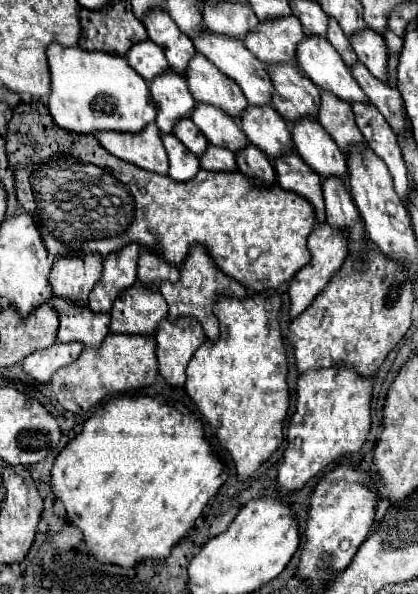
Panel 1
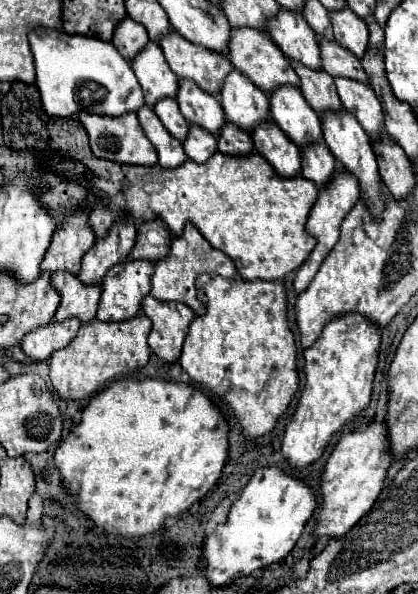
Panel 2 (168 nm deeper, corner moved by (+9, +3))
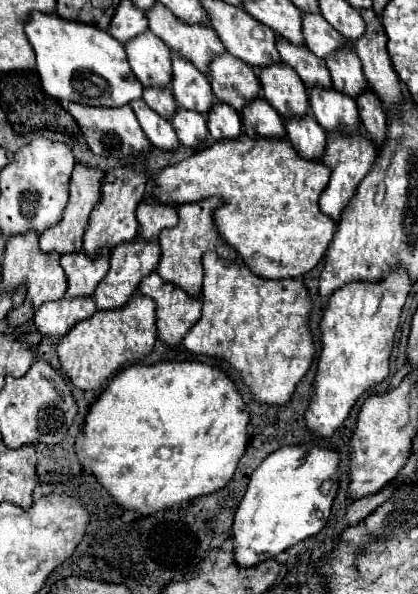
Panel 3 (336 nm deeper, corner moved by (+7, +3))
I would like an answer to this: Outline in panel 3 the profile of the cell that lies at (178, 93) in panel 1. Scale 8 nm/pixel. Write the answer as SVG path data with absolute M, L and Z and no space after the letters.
M146 31L126 43L128 63L144 87L170 87L172 51L154 33Z

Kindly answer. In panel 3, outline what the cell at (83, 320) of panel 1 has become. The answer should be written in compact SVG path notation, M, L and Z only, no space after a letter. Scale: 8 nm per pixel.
M84 251L78 255L64 255L60 259L62 269L66 271L68 277L68 299L76 297L92 297L98 283L106 277L108 271L108 253L102 251L98 259L86 259Z

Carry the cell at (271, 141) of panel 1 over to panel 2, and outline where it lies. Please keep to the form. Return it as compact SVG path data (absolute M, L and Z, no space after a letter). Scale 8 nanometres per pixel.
M232 69L222 81L220 103L226 119L244 131L252 131L270 117L268 95L236 69Z

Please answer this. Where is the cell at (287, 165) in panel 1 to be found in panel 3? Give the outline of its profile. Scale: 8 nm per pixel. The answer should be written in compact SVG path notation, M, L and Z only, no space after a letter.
M258 99L246 107L242 115L242 127L248 137L262 139L286 139L284 119L264 99Z

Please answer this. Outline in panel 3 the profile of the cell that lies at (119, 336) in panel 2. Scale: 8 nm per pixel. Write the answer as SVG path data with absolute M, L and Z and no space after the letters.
M140 293L130 299L128 305L116 311L96 311L90 319L74 325L74 329L60 339L58 357L64 373L74 387L82 391L98 391L106 381L126 365L134 365L150 355L156 341L156 305L152 299Z

